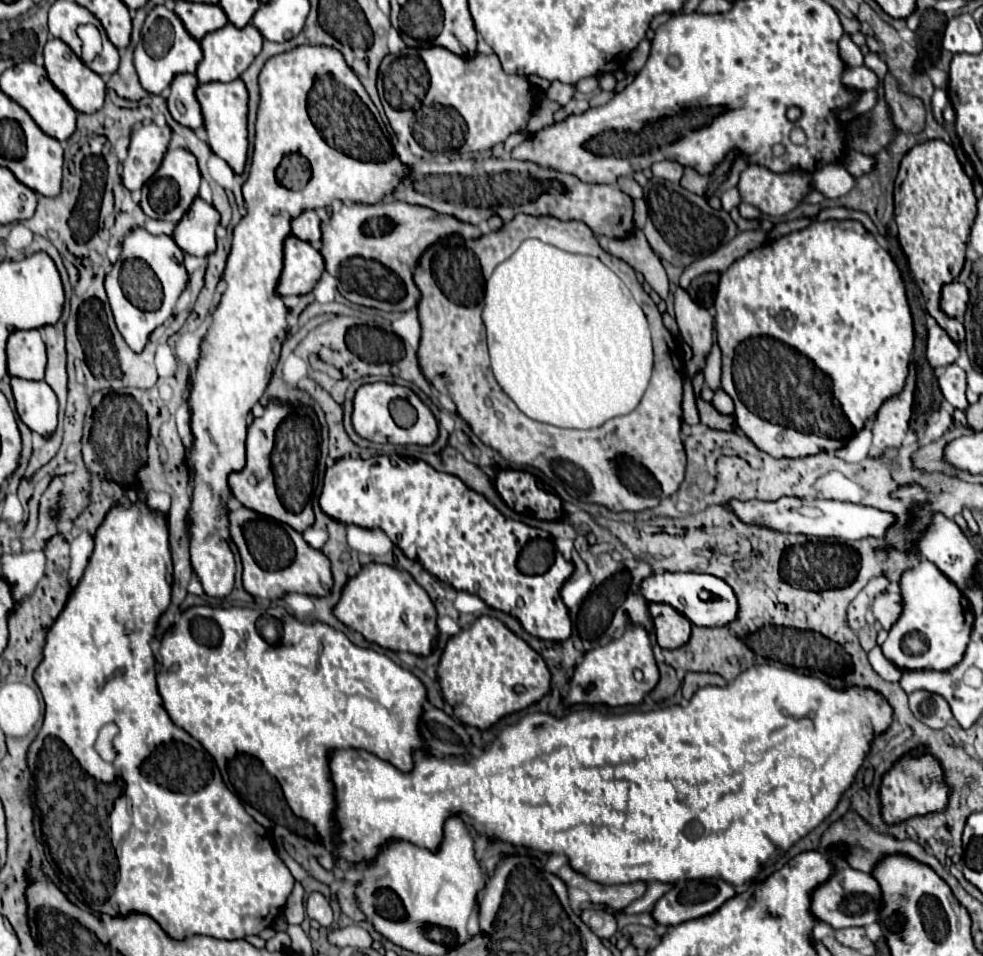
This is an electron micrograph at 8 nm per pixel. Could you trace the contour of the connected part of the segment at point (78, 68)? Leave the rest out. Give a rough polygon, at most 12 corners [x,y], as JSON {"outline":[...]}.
{"outline":[[61,40],[45,46],[53,86],[83,114],[103,108],[105,82]]}

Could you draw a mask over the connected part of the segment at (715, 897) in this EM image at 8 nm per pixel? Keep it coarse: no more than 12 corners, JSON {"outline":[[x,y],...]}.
{"outline":[[721,878],[677,882],[651,916],[675,926],[715,912],[733,896]]}

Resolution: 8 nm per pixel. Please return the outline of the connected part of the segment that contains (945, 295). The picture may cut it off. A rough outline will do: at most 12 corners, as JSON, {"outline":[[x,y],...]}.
{"outline":[[943,286],[941,308],[957,320],[967,310],[967,286]]}

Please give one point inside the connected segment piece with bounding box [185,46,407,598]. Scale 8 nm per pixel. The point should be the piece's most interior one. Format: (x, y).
(237, 356)

